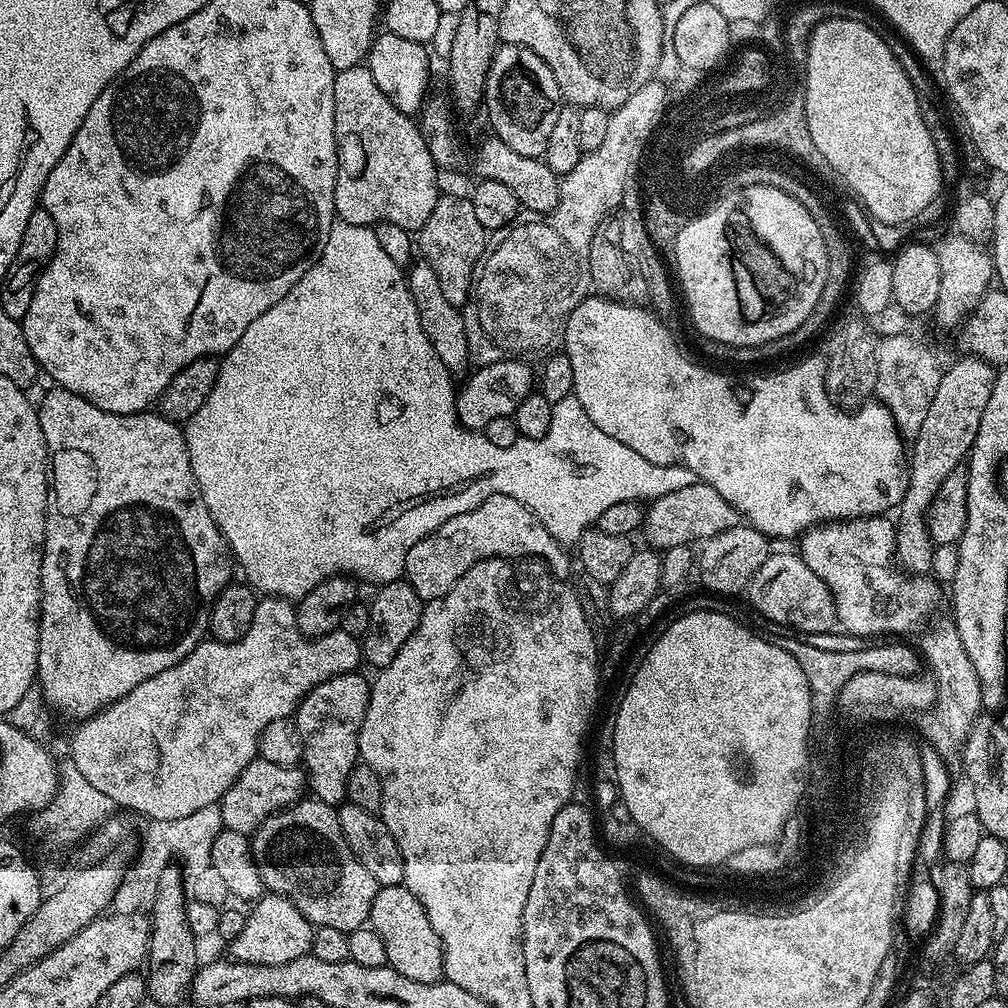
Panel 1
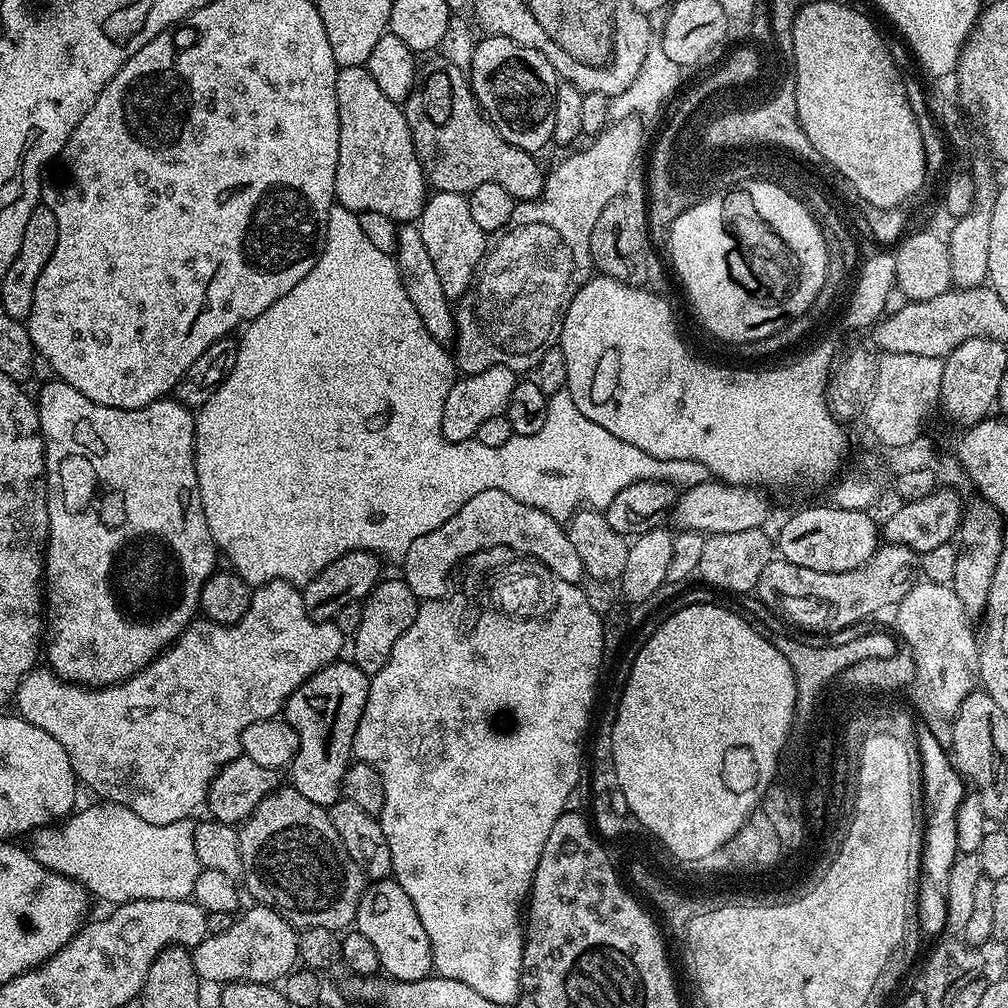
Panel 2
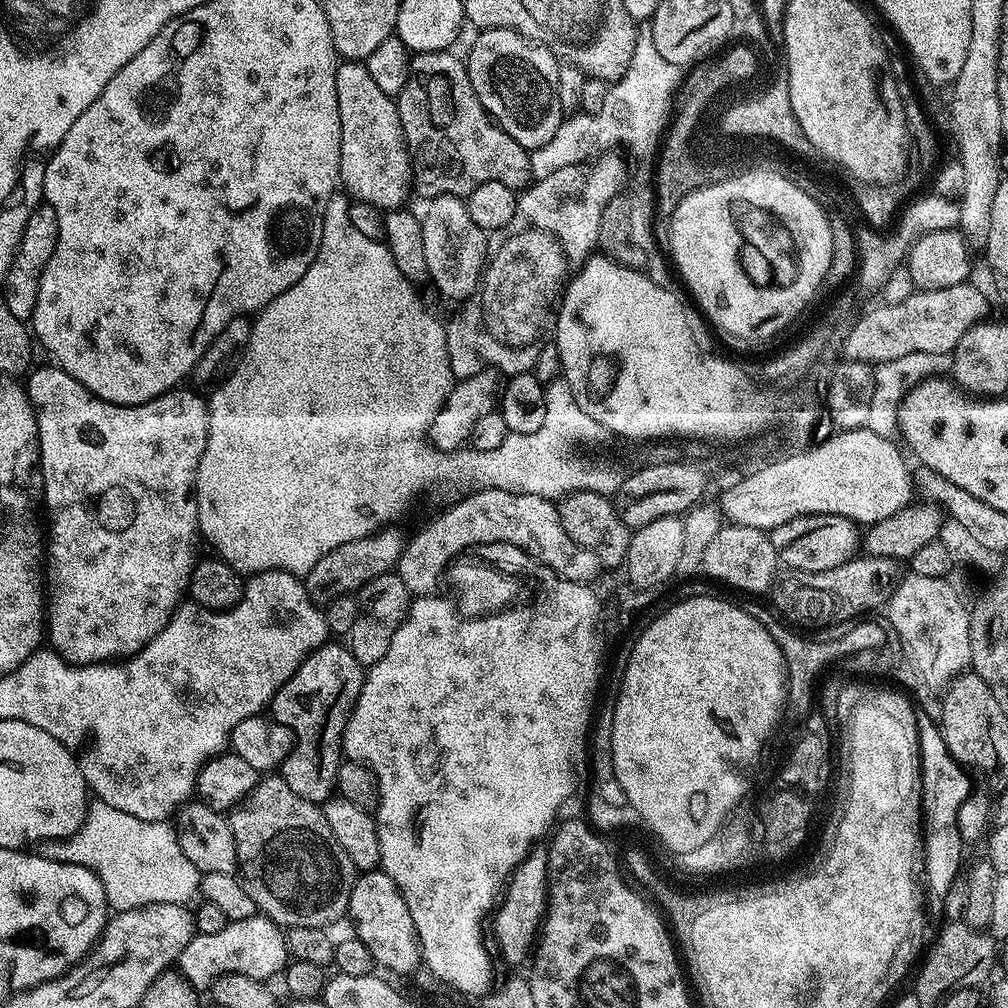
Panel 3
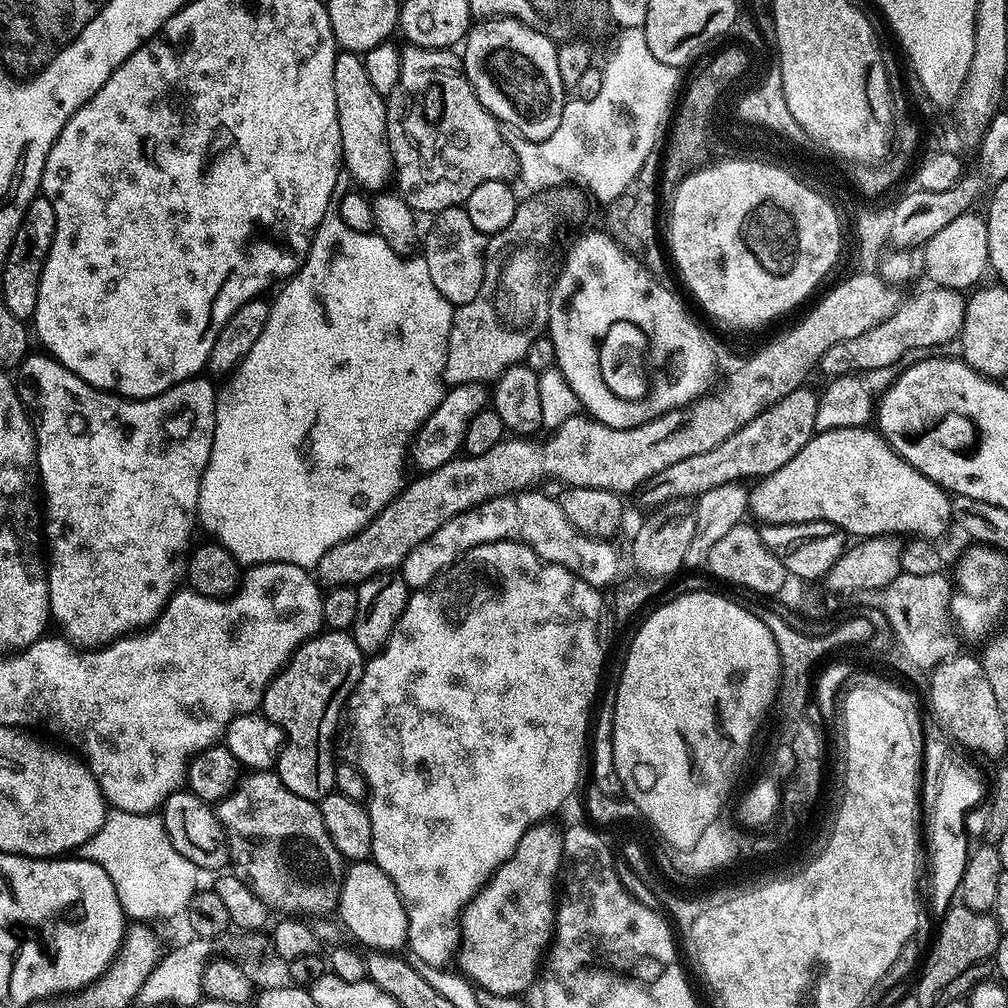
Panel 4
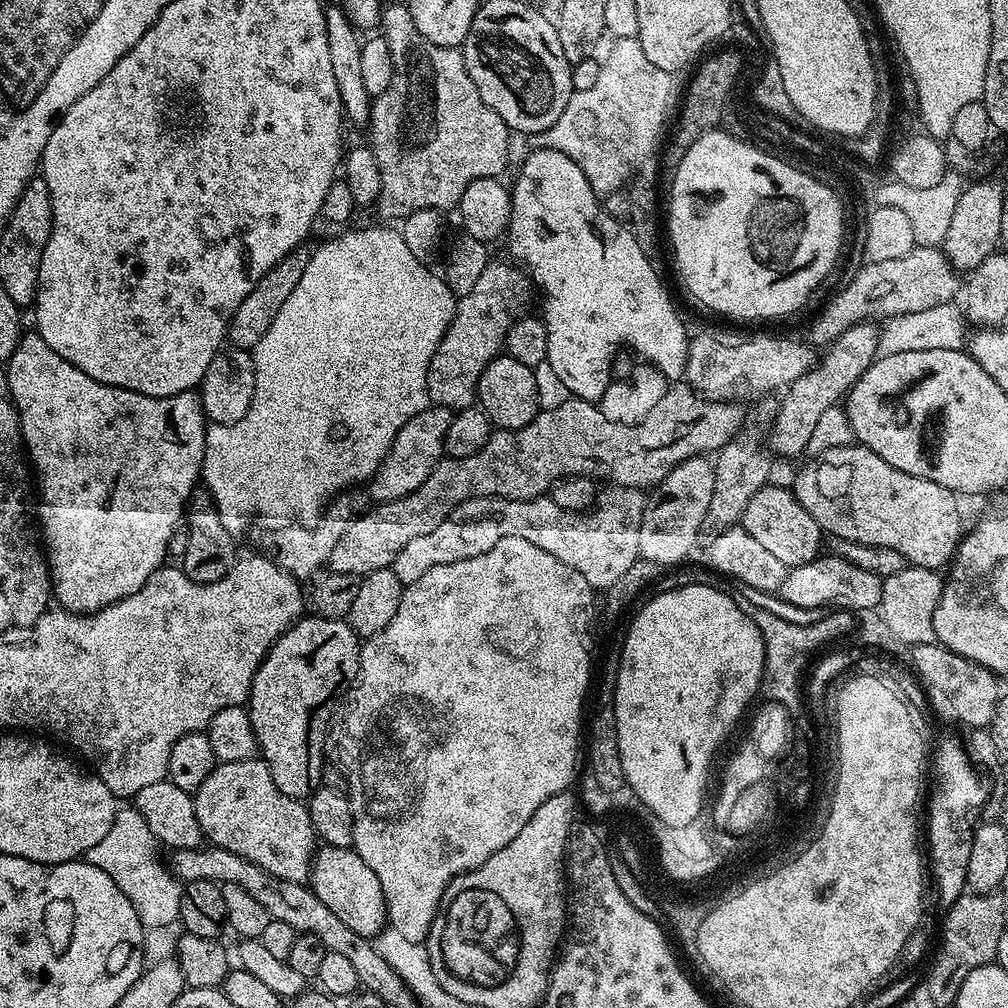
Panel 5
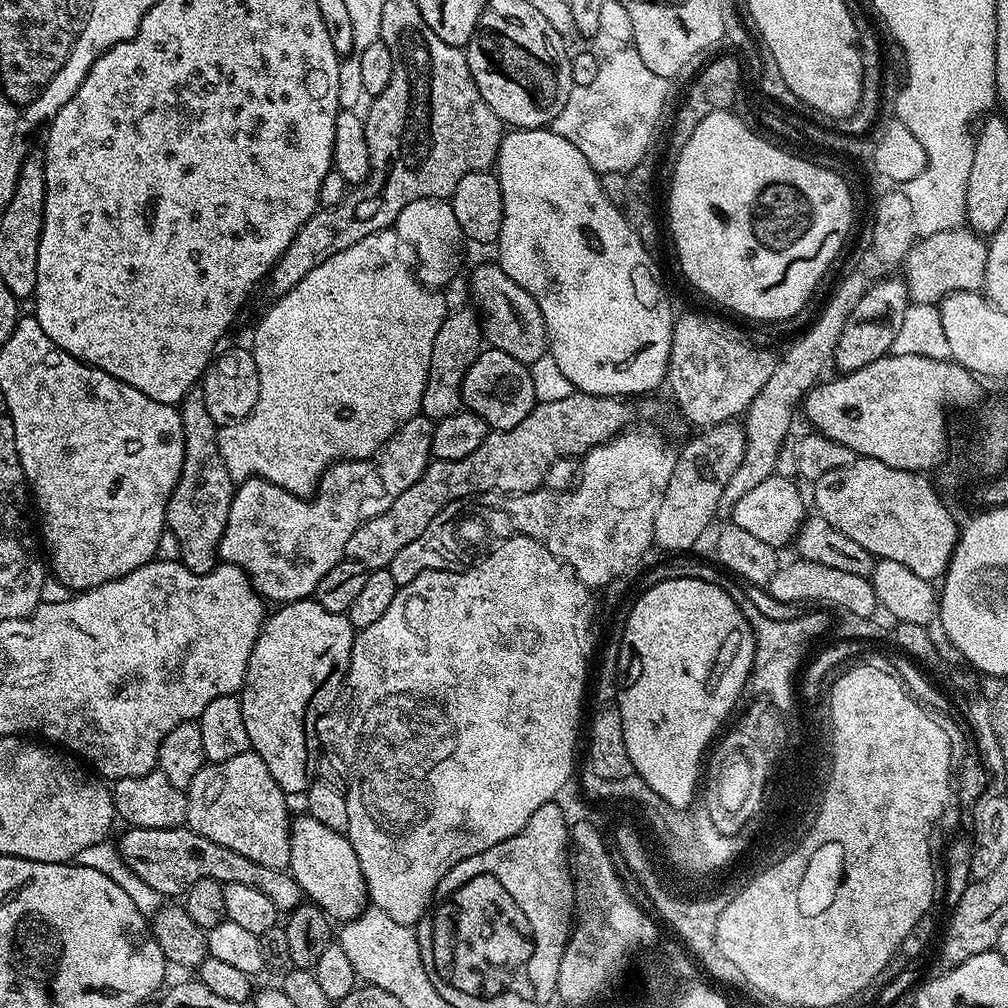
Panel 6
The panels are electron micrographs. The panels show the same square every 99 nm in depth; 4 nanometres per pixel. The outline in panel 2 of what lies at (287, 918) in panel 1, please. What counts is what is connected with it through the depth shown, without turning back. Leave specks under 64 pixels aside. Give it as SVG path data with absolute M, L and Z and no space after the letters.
M267 904L251 907L245 907L233 919L230 930L209 934L197 948L191 949L194 968L201 981L208 983L209 980L215 986L242 980L275 985L297 967L300 938L294 925L284 917L283 912Z

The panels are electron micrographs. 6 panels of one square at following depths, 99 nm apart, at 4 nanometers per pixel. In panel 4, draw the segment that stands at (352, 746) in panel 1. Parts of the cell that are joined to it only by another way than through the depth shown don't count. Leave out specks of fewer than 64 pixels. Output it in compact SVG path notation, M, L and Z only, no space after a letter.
M324 630L310 637L268 684L262 714L283 730L285 739L274 771L286 790L294 790L298 798L318 802L335 789L334 741L342 713L362 678L365 663L365 653L358 650L347 631Z

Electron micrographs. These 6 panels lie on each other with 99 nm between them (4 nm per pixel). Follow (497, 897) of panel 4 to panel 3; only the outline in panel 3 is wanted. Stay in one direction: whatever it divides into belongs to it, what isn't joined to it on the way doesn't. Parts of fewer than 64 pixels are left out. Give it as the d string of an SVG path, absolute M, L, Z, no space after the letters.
M540 846L533 847L524 860L513 869L512 875L509 876L506 887L494 908L496 917L492 920L492 934L490 930L490 936L496 939L496 948L500 951L501 958L508 964L520 964L524 959L525 963L529 959L546 915L548 907L548 850L544 846L538 847Z

